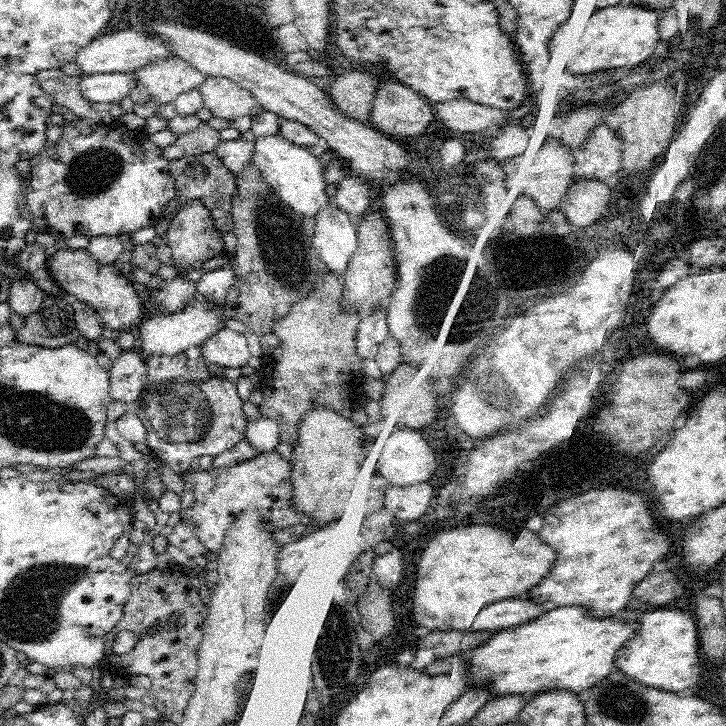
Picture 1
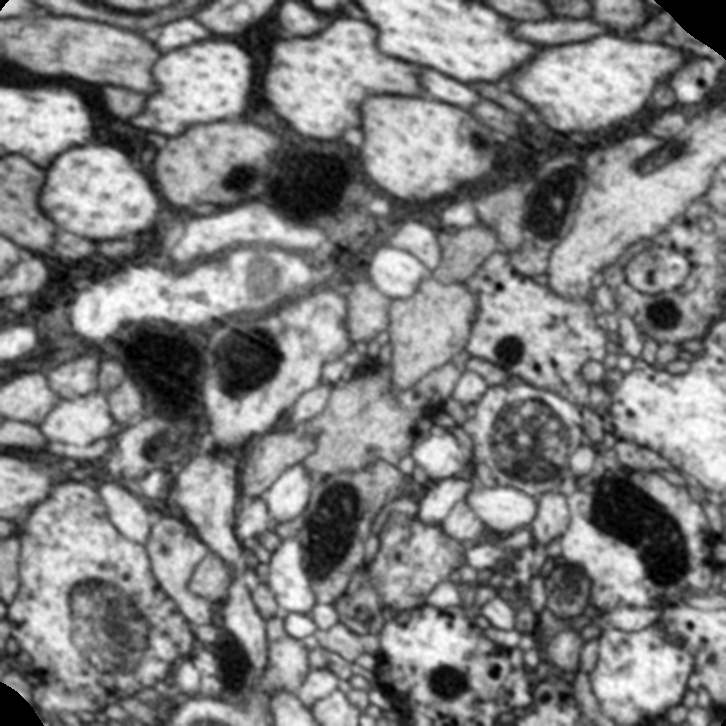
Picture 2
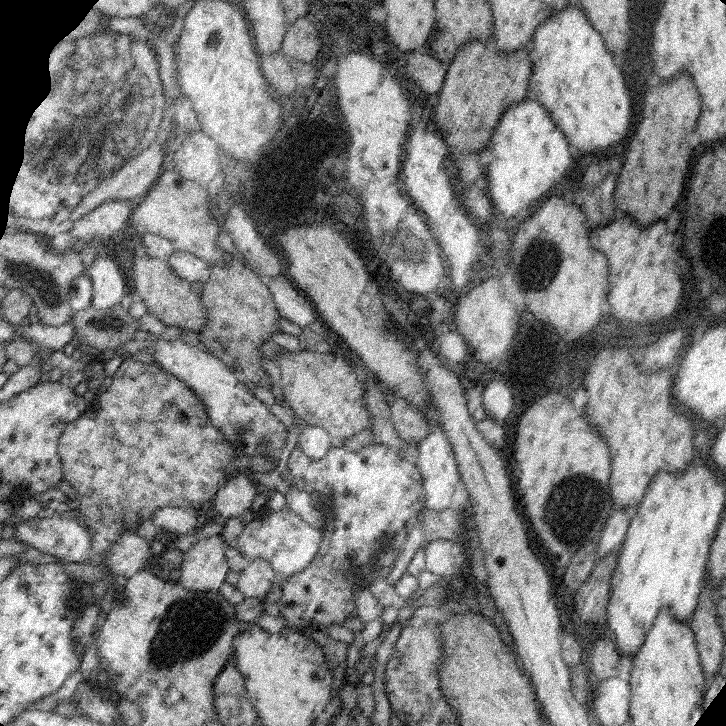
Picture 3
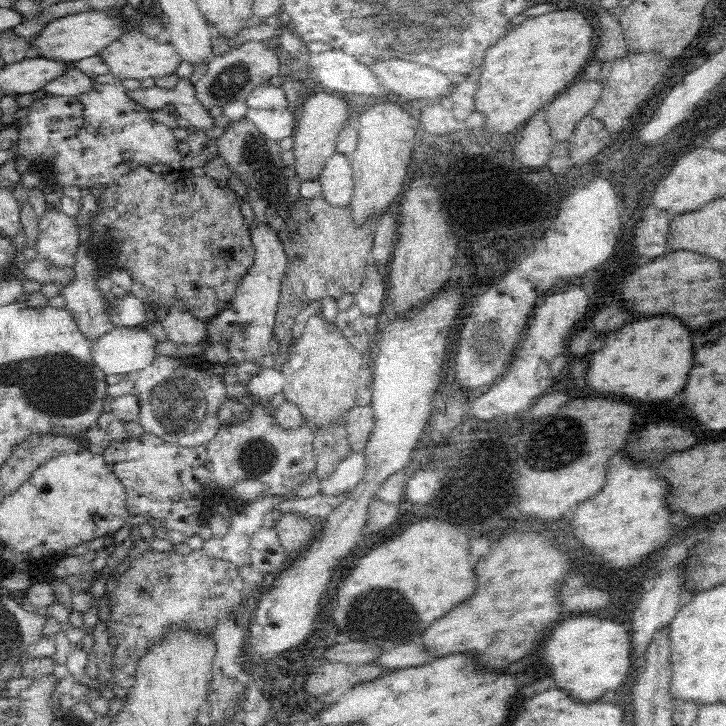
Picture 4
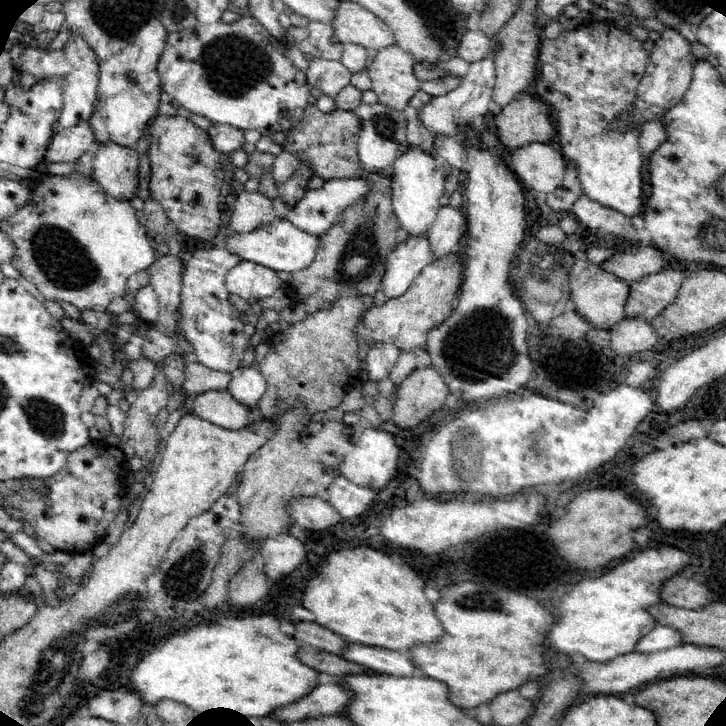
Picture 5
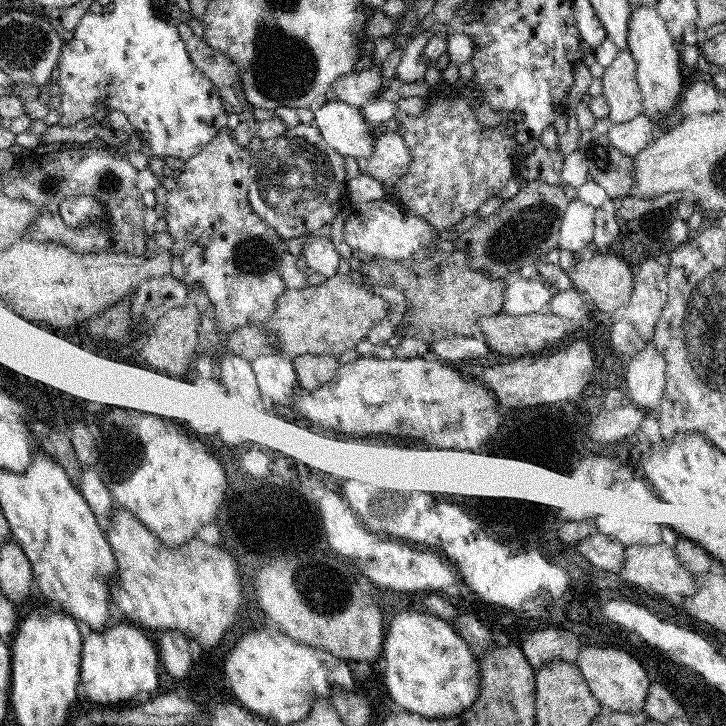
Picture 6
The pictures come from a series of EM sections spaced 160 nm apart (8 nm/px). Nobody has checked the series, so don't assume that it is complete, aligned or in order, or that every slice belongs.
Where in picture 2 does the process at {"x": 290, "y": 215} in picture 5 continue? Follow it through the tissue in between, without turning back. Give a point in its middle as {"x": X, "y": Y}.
{"x": 434, "y": 504}

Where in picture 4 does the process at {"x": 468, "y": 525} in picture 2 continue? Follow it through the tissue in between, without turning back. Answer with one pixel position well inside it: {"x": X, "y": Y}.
{"x": 182, "y": 329}

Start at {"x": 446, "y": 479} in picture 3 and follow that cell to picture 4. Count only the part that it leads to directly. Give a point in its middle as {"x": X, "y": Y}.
{"x": 344, "y": 478}

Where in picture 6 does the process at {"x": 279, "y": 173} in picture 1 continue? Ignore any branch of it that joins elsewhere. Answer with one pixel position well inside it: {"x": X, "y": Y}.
{"x": 576, "y": 230}

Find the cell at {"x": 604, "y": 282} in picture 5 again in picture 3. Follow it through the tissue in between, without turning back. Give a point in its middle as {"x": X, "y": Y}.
{"x": 266, "y": 12}

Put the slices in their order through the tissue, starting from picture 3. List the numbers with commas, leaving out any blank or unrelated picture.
3, 4, 6, 2, 1, 5

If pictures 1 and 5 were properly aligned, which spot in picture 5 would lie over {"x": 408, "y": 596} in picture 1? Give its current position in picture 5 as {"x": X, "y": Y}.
{"x": 287, "y": 572}

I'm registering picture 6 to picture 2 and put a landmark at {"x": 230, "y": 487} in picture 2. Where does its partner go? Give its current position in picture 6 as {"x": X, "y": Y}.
{"x": 547, "y": 348}

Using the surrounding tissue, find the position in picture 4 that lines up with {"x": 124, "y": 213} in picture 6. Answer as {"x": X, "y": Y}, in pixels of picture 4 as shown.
{"x": 189, "y": 579}

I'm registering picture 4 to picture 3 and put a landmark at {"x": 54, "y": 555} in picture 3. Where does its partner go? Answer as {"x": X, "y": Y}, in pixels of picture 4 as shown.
{"x": 26, "y": 226}

